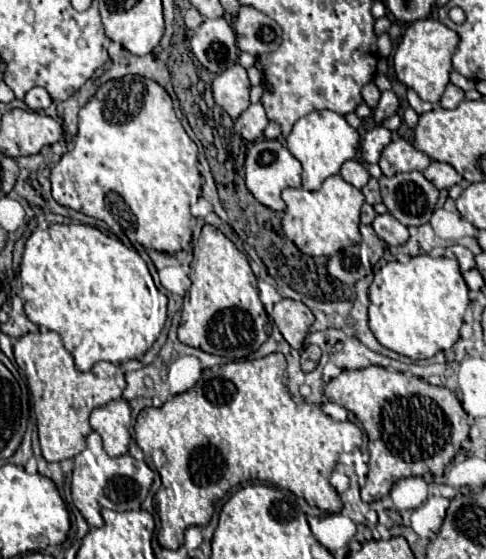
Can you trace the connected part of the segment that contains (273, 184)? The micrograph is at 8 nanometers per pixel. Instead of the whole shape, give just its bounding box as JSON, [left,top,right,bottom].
[245,138,301,212]

